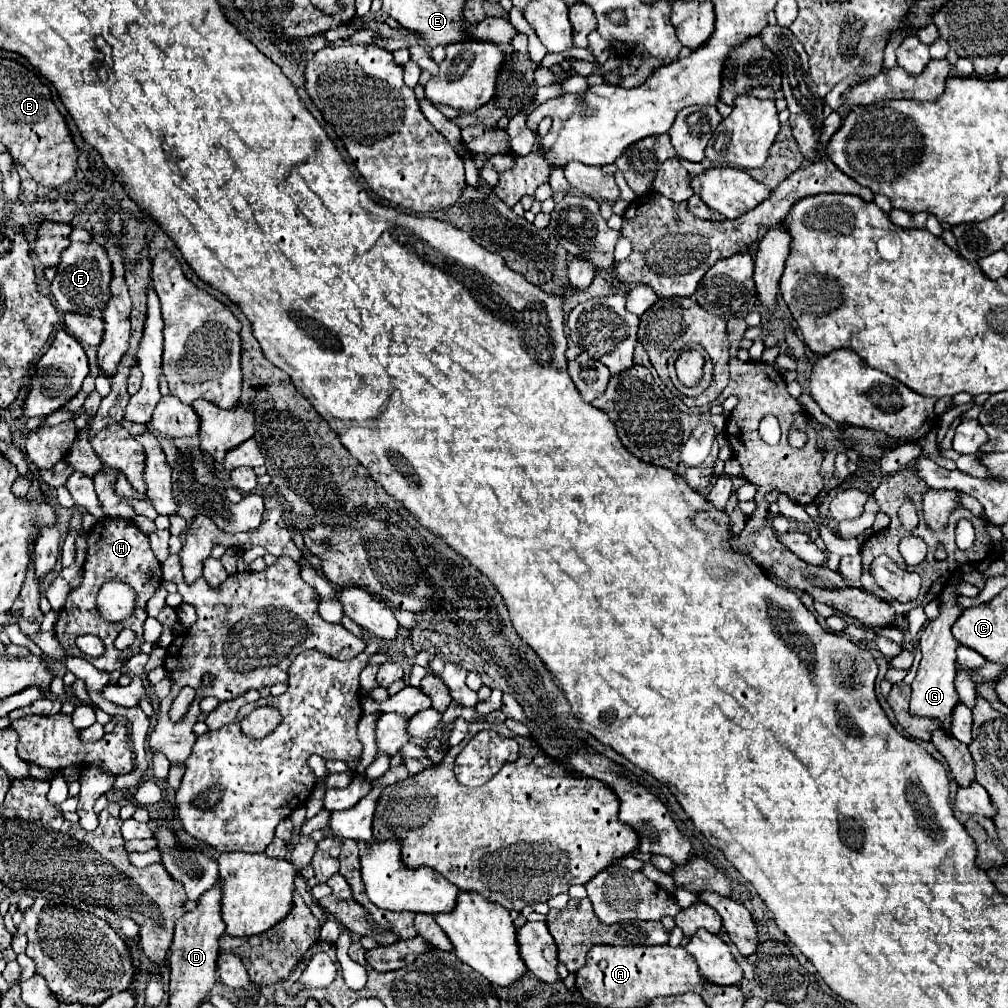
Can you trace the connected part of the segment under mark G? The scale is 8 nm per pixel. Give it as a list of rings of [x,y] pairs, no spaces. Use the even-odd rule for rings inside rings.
[[[951,582],[943,594],[941,594],[941,610],[939,610],[939,618],[937,620],[929,620],[927,626],[923,628],[923,636],[921,636],[921,664],[917,670],[917,676],[911,684],[913,694],[909,700],[909,712],[913,716],[919,718],[933,718],[939,722],[941,730],[947,732],[947,736],[951,736],[951,714],[953,708],[959,702],[957,690],[955,690],[955,674],[957,674],[957,662],[955,662],[955,648],[959,646],[959,642],[953,638],[951,634],[951,626],[953,622],[961,616],[961,608],[957,606],[957,596],[955,596],[955,582]]]

